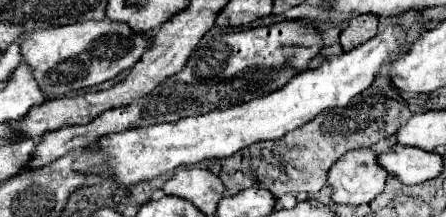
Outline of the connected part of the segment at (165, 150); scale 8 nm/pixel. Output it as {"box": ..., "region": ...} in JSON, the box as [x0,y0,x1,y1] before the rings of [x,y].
{"box":[74,27,404,187],"region":[[[400,27],[384,29],[354,51],[342,51],[340,55],[326,57],[316,71],[298,73],[294,79],[290,79],[290,83],[286,83],[286,87],[280,87],[270,95],[256,97],[248,103],[222,111],[178,119],[174,123],[158,123],[104,135],[94,147],[86,149],[74,161],[74,171],[112,179],[128,187],[140,181],[150,181],[180,165],[196,165],[204,159],[224,159],[256,141],[280,139],[282,135],[312,121],[324,109],[346,107],[352,97],[372,85],[374,75],[382,67],[384,59],[398,53],[402,41],[404,31]]]}

